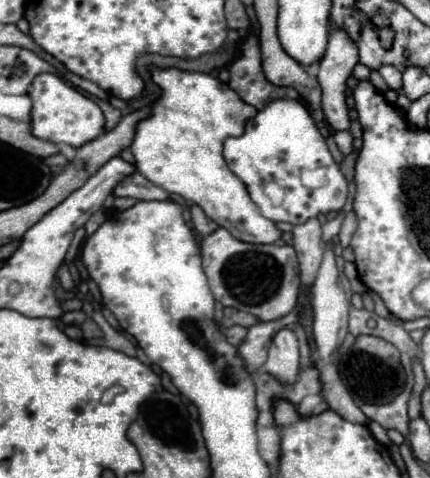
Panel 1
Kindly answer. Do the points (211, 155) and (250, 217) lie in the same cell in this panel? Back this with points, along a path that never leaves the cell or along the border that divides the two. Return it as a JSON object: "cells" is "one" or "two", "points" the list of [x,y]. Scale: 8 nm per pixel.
{"cells":"one","points":[[222,185],[238,196]]}

